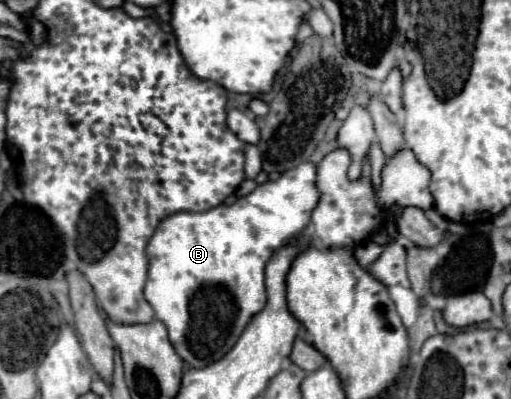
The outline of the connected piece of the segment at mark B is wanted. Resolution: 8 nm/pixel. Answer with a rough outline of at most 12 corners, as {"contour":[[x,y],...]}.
{"contour":[[301,162],[231,206],[177,212],[145,298],[189,366],[265,308],[265,266],[317,206]]}

